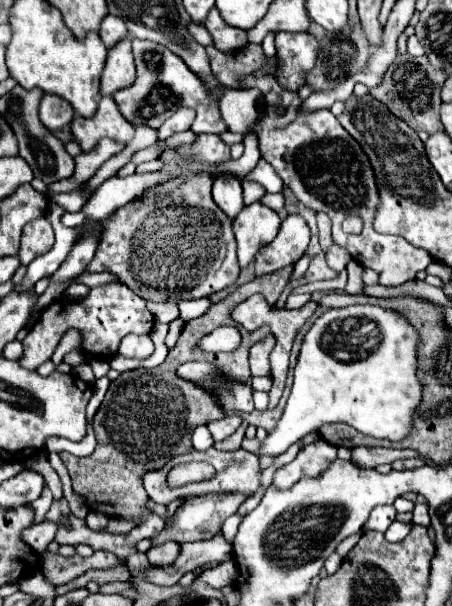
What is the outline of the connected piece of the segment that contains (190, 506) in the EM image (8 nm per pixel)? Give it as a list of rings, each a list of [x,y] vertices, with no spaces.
[[[208,494],[208,496],[200,496],[200,498],[188,498],[174,514],[174,522],[172,526],[164,528],[162,534],[158,534],[156,538],[152,538],[154,544],[164,544],[168,540],[174,542],[196,542],[196,540],[210,540],[212,536],[216,536],[224,524],[224,520],[232,514],[236,514],[238,506],[244,502],[246,498],[242,494]]]

